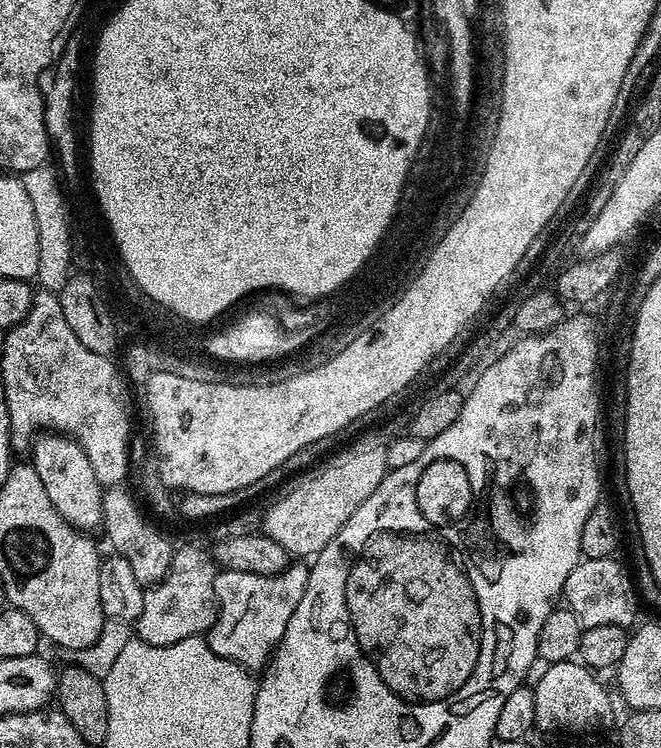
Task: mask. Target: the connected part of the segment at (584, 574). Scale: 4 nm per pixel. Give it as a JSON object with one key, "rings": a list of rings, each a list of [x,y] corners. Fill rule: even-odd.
{"rings":[[[611,556],[593,560],[581,559],[580,563],[574,566],[574,570],[570,570],[570,578],[566,578],[562,600],[567,608],[580,619],[584,628],[610,624],[628,628],[637,623],[637,589],[634,587],[634,580],[629,569],[627,567],[624,569],[618,561],[619,559]]]}

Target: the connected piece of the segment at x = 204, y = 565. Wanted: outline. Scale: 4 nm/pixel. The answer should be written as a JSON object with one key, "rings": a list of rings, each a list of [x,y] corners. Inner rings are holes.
{"rings":[[[177,547],[172,554],[170,570],[163,580],[145,591],[142,614],[134,625],[135,635],[150,646],[166,646],[182,638],[204,636],[216,623],[216,573],[218,565],[207,551]]]}

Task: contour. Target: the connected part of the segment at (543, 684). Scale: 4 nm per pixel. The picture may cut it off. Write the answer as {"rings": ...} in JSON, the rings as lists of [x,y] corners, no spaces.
{"rings":[[[579,661],[549,665],[534,684],[536,725],[542,730],[574,730],[582,732],[602,725],[612,714],[612,700],[596,680],[591,669]]]}

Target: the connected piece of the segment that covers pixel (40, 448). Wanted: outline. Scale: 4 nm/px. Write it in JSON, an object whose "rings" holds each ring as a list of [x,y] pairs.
{"rings":[[[44,434],[31,445],[31,452],[30,463],[33,468],[38,470],[38,474],[42,478],[42,486],[46,486],[46,494],[50,497],[50,502],[54,502],[58,514],[62,514],[62,518],[66,522],[70,522],[73,528],[85,534],[95,533],[95,528],[97,531],[104,523],[105,489],[98,482],[98,478],[94,474],[94,466],[90,466],[90,458],[82,450],[80,443],[64,434]]]}

